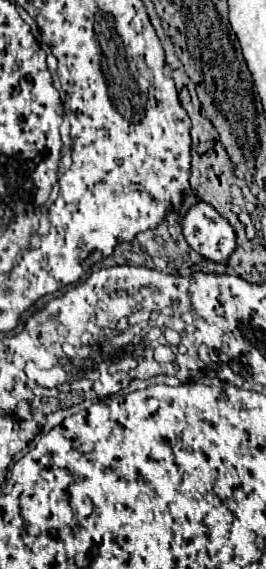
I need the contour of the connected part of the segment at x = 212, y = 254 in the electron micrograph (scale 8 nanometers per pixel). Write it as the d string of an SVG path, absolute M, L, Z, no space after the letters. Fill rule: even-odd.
M197 200L181 218L187 244L213 262L223 262L235 250L235 232L219 212L205 200Z

